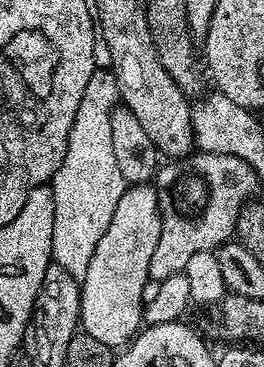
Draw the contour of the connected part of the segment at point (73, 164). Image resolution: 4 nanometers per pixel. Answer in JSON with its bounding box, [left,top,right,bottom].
[52,69,128,277]

